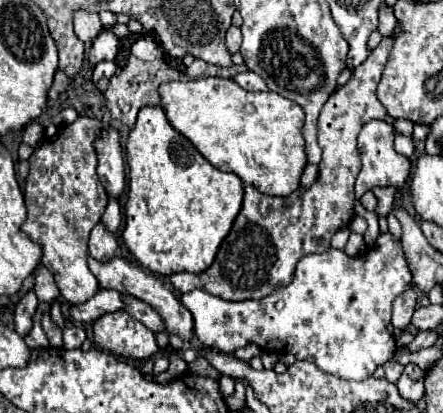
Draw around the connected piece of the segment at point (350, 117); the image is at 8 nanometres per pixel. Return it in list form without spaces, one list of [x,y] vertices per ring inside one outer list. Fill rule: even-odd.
[[[397,23],[393,35],[383,37],[381,43],[371,51],[367,61],[355,67],[351,79],[343,87],[337,87],[335,93],[323,105],[317,123],[317,137],[323,149],[317,181],[309,189],[301,187],[293,191],[289,197],[267,197],[261,195],[253,185],[247,185],[243,207],[237,219],[233,221],[229,235],[223,239],[211,267],[197,275],[187,271],[171,275],[171,283],[179,293],[203,289],[227,301],[263,299],[267,297],[267,293],[273,293],[275,289],[291,281],[295,265],[301,257],[309,253],[325,253],[331,247],[331,237],[339,229],[345,229],[355,215],[353,185],[361,169],[357,148],[359,129],[367,121],[383,119],[387,115],[375,91],[385,69],[385,61],[391,51],[393,39],[399,35],[399,31],[401,25]],[[257,197],[263,197],[263,201],[259,201]]]

